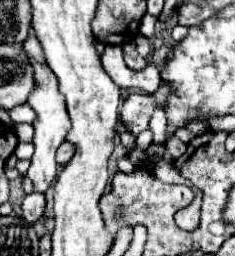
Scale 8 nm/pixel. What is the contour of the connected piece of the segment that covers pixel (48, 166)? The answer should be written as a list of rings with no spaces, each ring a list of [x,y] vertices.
[[[32,30],[28,34],[28,38],[22,42],[22,50],[26,52],[26,56],[30,60],[30,66],[34,68],[34,90],[28,96],[28,104],[36,112],[36,120],[32,122],[32,126],[34,126],[34,140],[32,140],[32,144],[36,148],[36,152],[32,156],[32,162],[30,162],[30,168],[28,168],[26,176],[34,182],[34,190],[36,192],[46,192],[48,186],[52,184],[54,176],[56,176],[56,170],[58,170],[56,150],[66,140],[66,134],[70,130],[70,116],[68,116],[68,110],[66,110],[66,100],[64,100],[62,92],[58,90],[58,80],[56,80],[54,72],[50,70],[50,66],[46,64],[42,46],[38,44],[38,40],[36,40]]]

